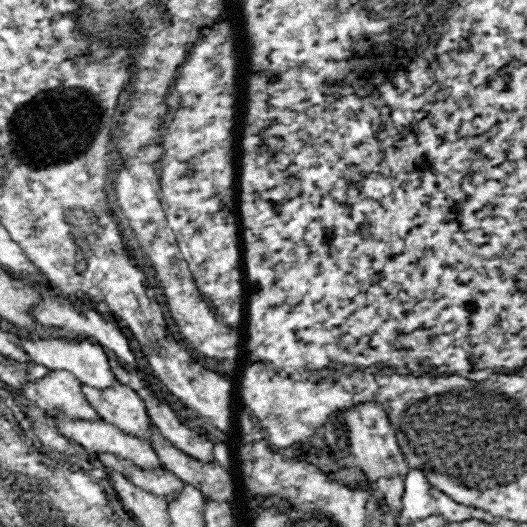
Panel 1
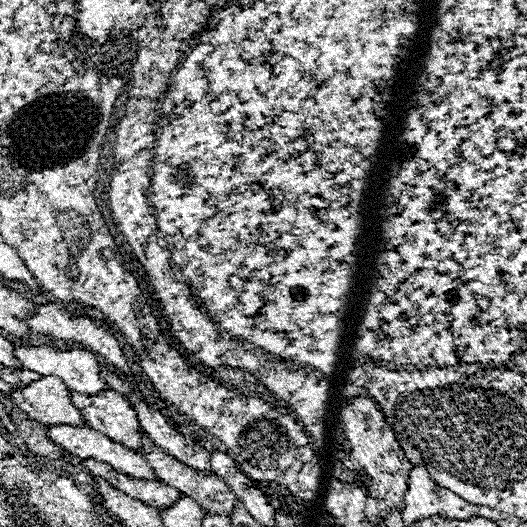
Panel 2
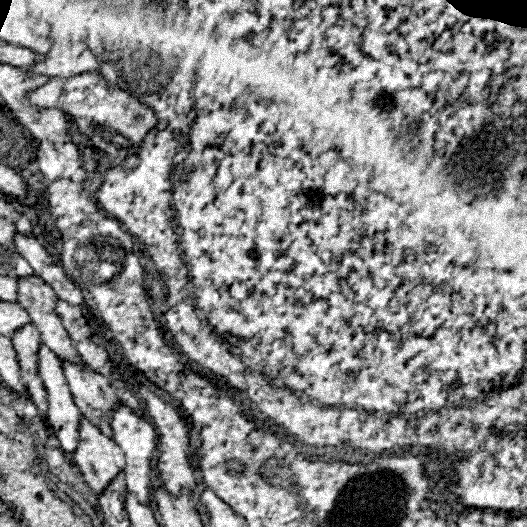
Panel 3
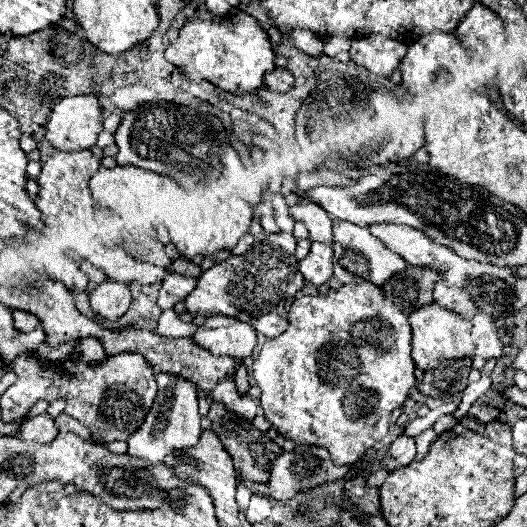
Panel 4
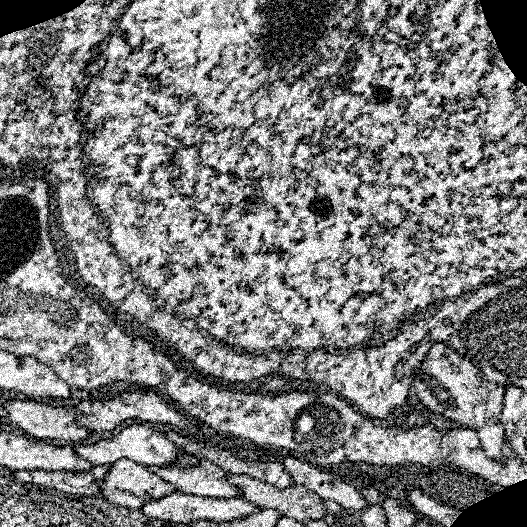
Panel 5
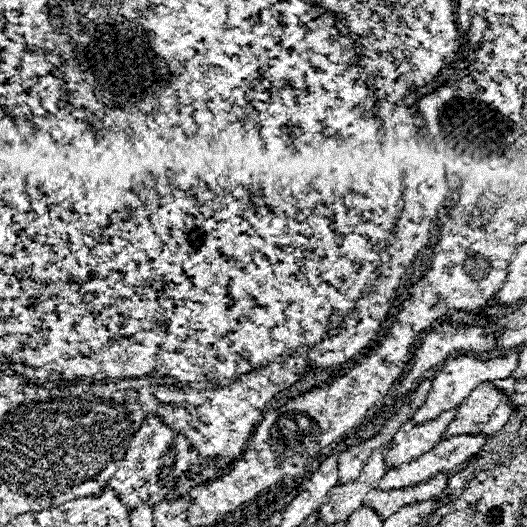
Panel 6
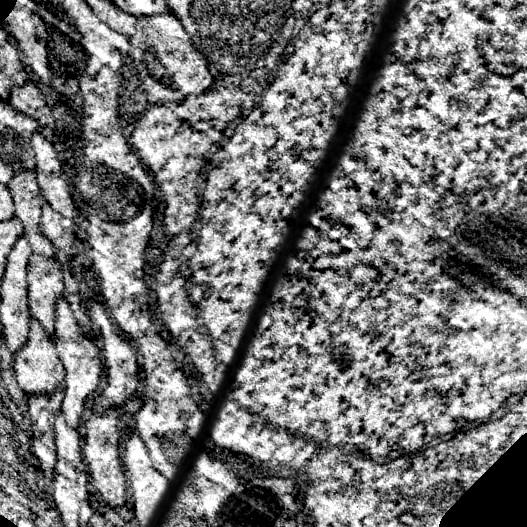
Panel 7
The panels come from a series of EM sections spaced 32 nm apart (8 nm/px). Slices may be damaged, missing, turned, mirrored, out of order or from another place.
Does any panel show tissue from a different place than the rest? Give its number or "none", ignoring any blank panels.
4

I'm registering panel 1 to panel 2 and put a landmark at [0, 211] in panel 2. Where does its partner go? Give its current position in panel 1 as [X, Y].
[6, 208]

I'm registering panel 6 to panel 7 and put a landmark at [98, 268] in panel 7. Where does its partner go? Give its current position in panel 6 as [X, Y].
[364, 413]

